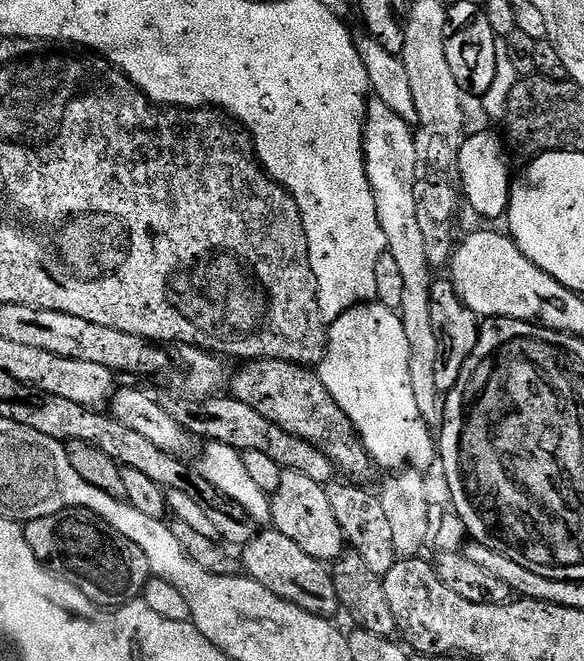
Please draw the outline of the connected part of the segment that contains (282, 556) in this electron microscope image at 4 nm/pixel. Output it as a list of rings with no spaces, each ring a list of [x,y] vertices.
[[[275,530],[257,531],[256,537],[243,545],[242,552],[243,571],[266,586],[266,590],[315,616],[335,617],[335,612],[340,608],[340,599],[334,590],[332,574],[325,561],[310,558],[306,550],[300,549],[295,542],[290,542],[286,534]]]

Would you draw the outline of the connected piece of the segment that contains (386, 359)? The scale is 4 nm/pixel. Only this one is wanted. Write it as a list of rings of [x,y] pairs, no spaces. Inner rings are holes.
[[[379,302],[357,304],[346,310],[336,320],[331,321],[326,332],[324,359],[318,371],[326,390],[342,406],[346,418],[356,428],[364,449],[368,451],[373,465],[381,464],[388,470],[399,470],[405,466],[428,470],[438,460],[438,444],[430,433],[429,425],[424,423],[414,399],[414,386],[410,386],[410,341],[400,321],[399,311],[388,308]]]

